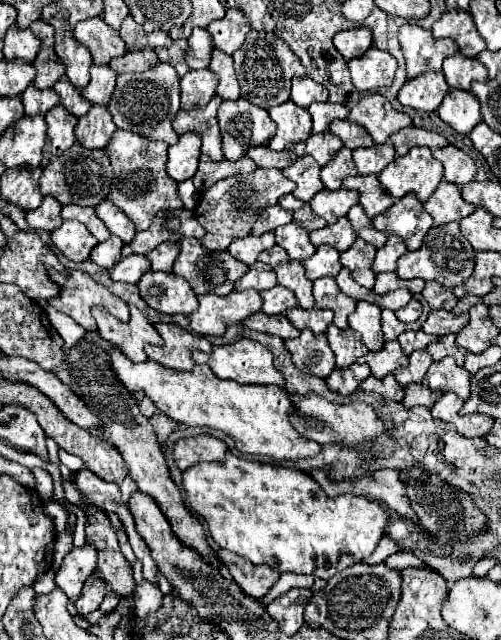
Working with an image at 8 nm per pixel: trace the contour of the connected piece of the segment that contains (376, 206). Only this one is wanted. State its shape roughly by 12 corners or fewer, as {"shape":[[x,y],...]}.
{"shape":[[372,174],[344,178],[371,219],[392,206]]}

